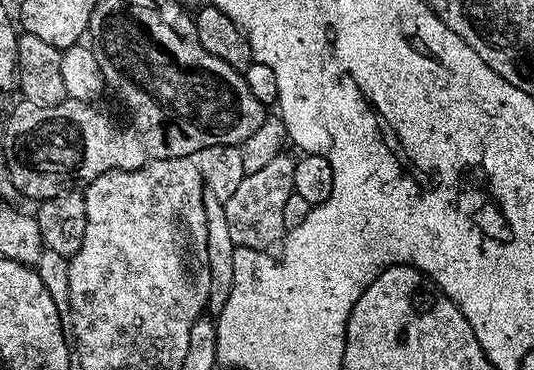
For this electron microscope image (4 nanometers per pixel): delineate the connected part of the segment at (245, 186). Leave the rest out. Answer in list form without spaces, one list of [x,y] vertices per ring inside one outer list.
[[[281,153],[272,157],[264,169],[244,177],[236,188],[236,193],[228,197],[226,216],[228,230],[232,233],[235,247],[247,247],[257,251],[270,251],[281,244],[288,228],[284,225],[284,204],[294,194],[294,161],[293,154]]]

